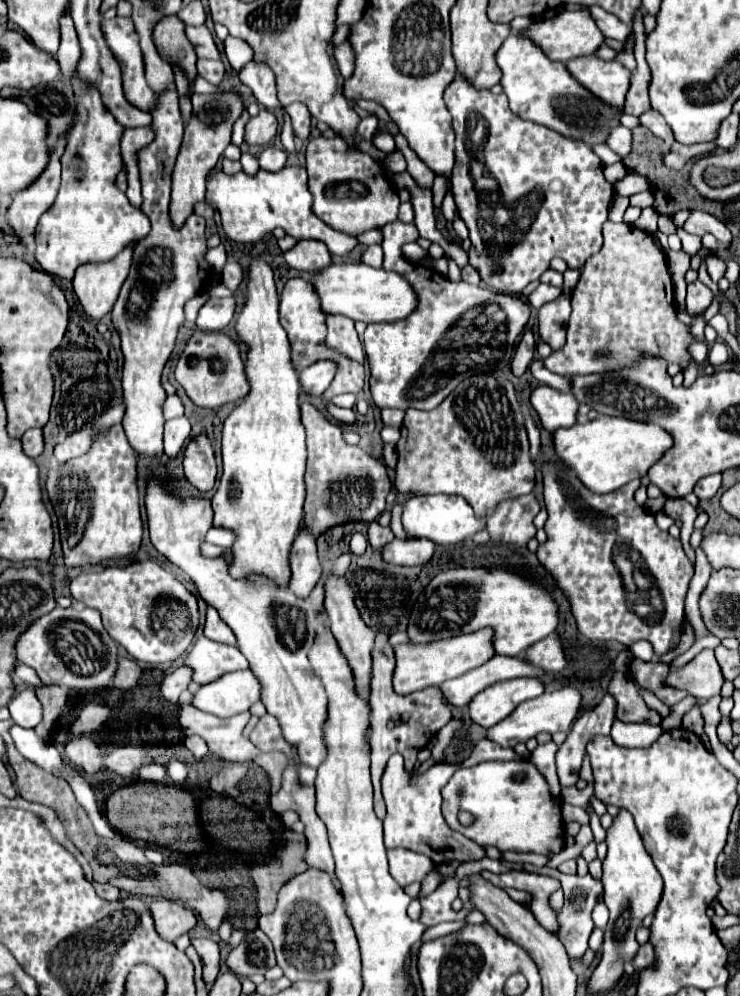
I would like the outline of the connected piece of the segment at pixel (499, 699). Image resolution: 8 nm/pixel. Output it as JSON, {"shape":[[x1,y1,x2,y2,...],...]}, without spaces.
{"shape":[[515,678,493,684,471,700,471,720,483,728,491,728,507,718,523,700,537,698,543,692,545,684,539,678]]}

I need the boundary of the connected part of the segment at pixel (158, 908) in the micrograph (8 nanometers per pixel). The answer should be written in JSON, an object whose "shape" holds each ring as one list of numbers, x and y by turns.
{"shape":[[163,898,153,900,149,902,149,908,151,908,159,936,163,936,169,942,193,930,199,922,199,918,189,908,185,908,183,904,171,902,171,900,163,900]]}

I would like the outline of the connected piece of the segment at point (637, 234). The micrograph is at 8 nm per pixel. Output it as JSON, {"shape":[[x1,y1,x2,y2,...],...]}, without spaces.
{"shape":[[605,222,603,226,605,244,603,248,585,262,577,288,571,296,571,318,567,324,567,344,545,358,545,366,555,374,567,376,581,376,581,374,595,374,595,372,609,372,619,370,621,366,627,368,637,358,661,358,667,364,677,364,685,370,693,358,689,354,689,346,695,342,689,328,677,318,675,298,673,298,673,280,667,268,665,254,655,244,655,238,631,224,613,224]]}

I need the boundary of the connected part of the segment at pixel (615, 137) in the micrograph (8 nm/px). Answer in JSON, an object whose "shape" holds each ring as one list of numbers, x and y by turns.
{"shape":[[619,126,619,128,611,130,611,136,609,136,607,144,609,144,609,148,611,148,613,152,617,152,621,158,625,158,625,156,629,156,629,152,631,152,631,140,633,140,633,138,631,138,631,130]]}

